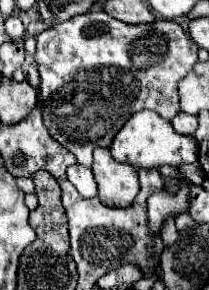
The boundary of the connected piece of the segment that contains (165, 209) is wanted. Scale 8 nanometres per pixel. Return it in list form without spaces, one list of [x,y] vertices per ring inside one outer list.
[[[162,166],[158,168],[162,178],[166,180],[176,180],[178,190],[170,194],[166,188],[160,192],[154,192],[148,198],[148,228],[152,236],[160,236],[164,222],[172,216],[176,218],[178,214],[184,214],[190,210],[190,184],[188,180],[180,174],[178,168]]]

